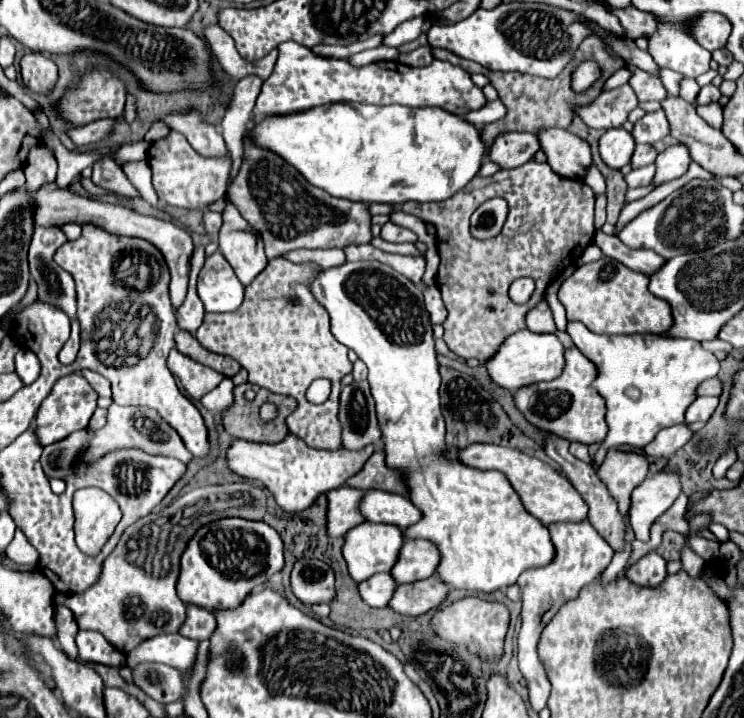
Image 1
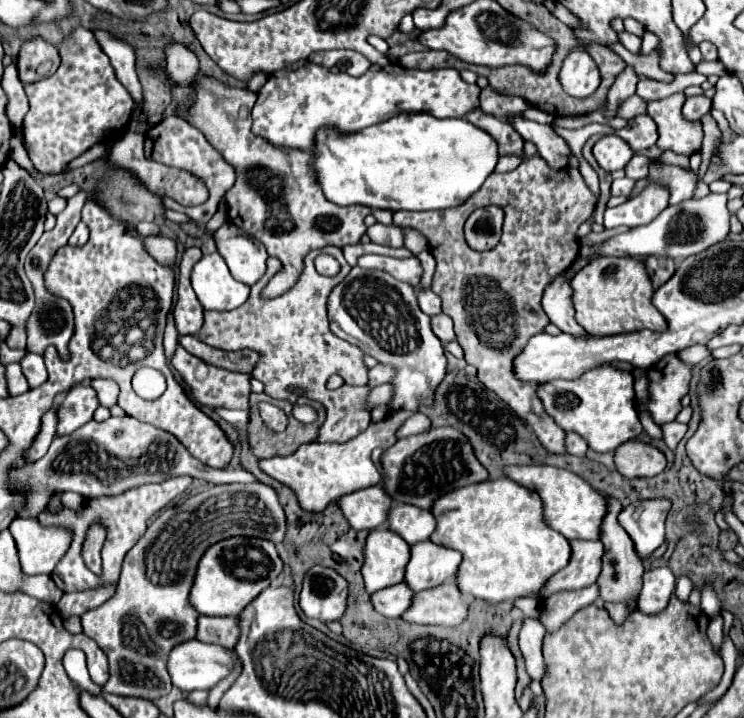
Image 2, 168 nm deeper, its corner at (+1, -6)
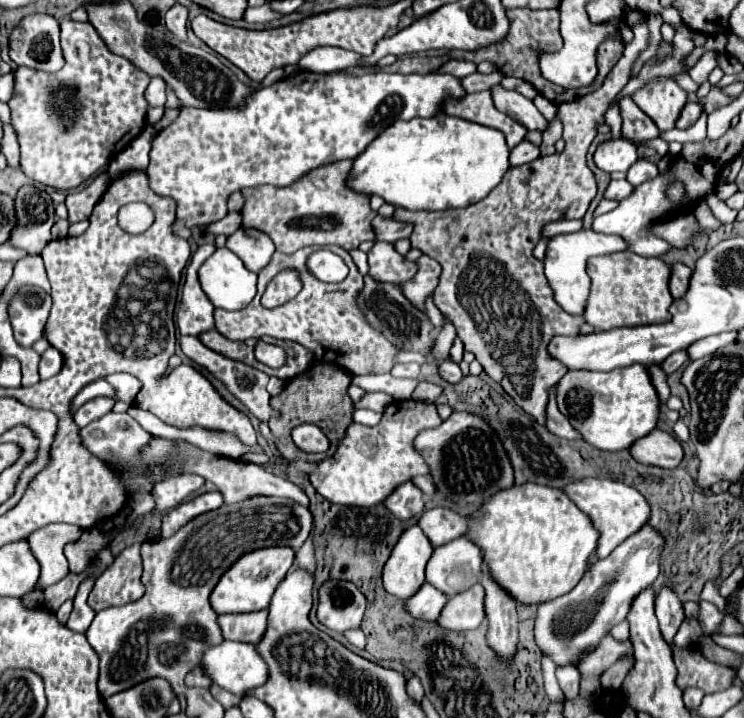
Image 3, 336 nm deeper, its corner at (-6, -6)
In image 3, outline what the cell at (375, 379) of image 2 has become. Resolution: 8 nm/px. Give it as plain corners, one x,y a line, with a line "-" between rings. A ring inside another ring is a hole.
410,362
410,364
396,364
394,370
390,370
392,376
396,378
416,378
420,372
420,364

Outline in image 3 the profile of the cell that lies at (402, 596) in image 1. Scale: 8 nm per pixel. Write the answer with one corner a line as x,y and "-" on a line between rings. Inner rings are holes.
474,584
470,590
448,598
446,610
438,616
438,624
448,630
474,630
484,620
484,590

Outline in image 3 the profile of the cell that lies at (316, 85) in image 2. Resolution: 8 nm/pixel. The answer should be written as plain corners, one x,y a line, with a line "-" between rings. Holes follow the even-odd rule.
296,72
296,76
292,78
282,78
278,82
274,82
268,88
258,90
256,94
252,94
246,102
246,106
242,110
198,110
198,108
188,108
182,110
180,116
164,130
160,130
152,142
152,150
150,150
150,164
148,164
148,178
150,178
150,188
160,194
160,196
170,196
178,202
178,210
176,210
176,218
184,220
188,228
192,226
202,226
202,224
210,224
216,222
220,218
224,218
228,214
226,208
226,200
232,192
248,188
248,186
258,186
258,184
274,184
274,186
288,186
292,180
300,178
302,174
306,174
308,170
320,166
320,164
328,164
328,162
338,162
338,160
346,160
346,158
356,158
384,128
388,128
392,122
396,120
412,120
416,116
420,118
432,118
436,114
442,112
442,104
452,98
464,98
466,90
462,86
462,80
452,76
452,74
390,74
390,72
374,72
374,74
364,74
364,76
352,76
346,72
330,72
330,74
312,74
312,72

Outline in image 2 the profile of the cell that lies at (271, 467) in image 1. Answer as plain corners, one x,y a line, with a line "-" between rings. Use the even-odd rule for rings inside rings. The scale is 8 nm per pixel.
391,410
381,422
371,422
365,432
361,432
359,436
355,436
347,442
303,444
303,446
299,446
299,450
295,454
275,456
271,460
261,460
259,466
265,474
269,474
271,478
275,478
281,484
291,488
297,494
303,510
321,512
331,502
339,500
341,496
347,496
355,490
363,490
363,488
369,488
369,486
383,482
381,472
377,470
377,466
371,460
371,452
375,448
381,448
381,450
391,448
397,442
397,436
395,436
397,428
401,428
401,424
413,414
415,412
411,412
411,410

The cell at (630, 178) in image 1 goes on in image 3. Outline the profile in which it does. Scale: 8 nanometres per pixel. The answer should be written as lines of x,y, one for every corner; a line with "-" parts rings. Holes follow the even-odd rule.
612,180
604,198
610,198
610,200
622,200
626,198
628,194
632,194
634,186
628,182
628,180

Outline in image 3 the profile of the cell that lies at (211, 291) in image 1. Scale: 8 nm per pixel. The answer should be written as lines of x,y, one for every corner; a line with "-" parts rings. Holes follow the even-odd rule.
218,248
198,270
200,276
200,284
202,290
206,292
206,296
210,298
210,302
216,308
224,308
224,310
240,310
244,306
248,306
252,302
252,298
256,296
256,274
246,270
242,260
228,248

